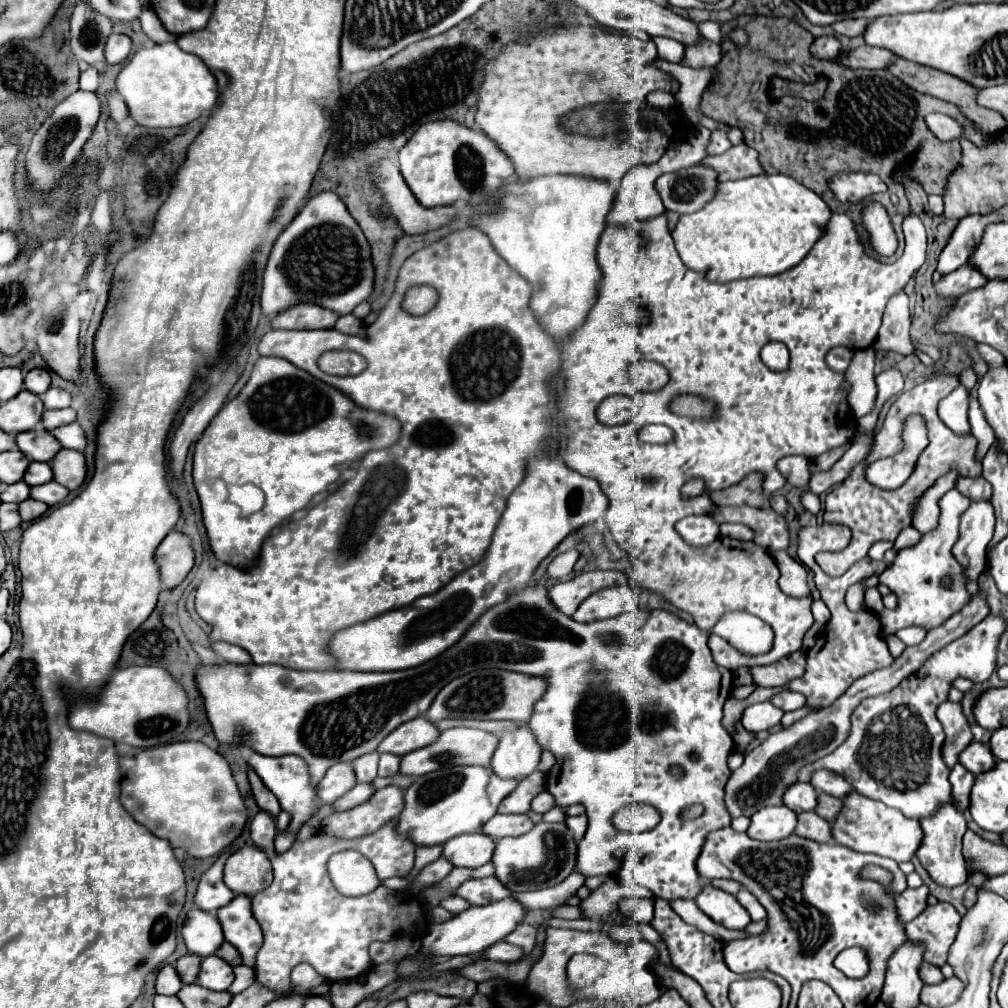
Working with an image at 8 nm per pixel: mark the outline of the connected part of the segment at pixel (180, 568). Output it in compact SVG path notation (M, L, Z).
M172 530L156 550L160 578L164 588L176 588L194 566L192 542L186 534Z

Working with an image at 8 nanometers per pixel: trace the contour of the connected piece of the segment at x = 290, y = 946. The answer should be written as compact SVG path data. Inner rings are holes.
M258 812L250 822L250 838L256 846L264 848L274 868L272 884L252 898L252 912L264 932L264 944L256 958L256 980L278 994L290 988L290 970L300 962L310 964L330 982L352 980L372 968L368 956L370 942L392 940L398 934L414 934L424 924L424 908L418 900L402 902L396 892L388 890L384 884L366 896L348 898L332 886L326 870L330 854L358 850L374 864L380 882L390 876L408 874L414 866L416 846L404 840L404 836L396 836L392 824L360 840L336 840L316 834L306 842L294 842L288 852L276 854L274 820L268 812Z

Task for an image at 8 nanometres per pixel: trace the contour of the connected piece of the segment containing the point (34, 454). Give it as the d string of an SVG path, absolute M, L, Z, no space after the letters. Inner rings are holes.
M44 428L20 432L16 436L16 444L20 452L28 456L28 460L36 460L36 462L50 462L52 456L56 456L56 452L60 452L62 448L60 442Z

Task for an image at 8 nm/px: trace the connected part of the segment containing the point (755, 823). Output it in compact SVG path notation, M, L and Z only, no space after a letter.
M768 806L752 816L748 836L756 840L784 840L796 828L796 812L786 806Z

